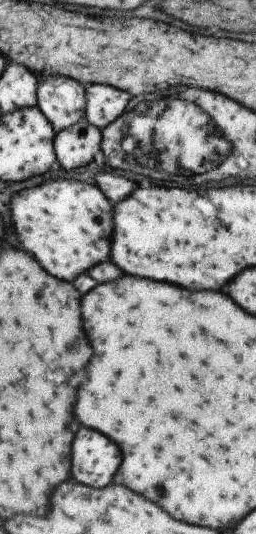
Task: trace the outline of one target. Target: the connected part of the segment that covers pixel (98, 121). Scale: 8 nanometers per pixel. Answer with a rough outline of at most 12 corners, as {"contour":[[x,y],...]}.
{"contour":[[87,85],[85,119],[99,130],[127,109],[131,95]]}

